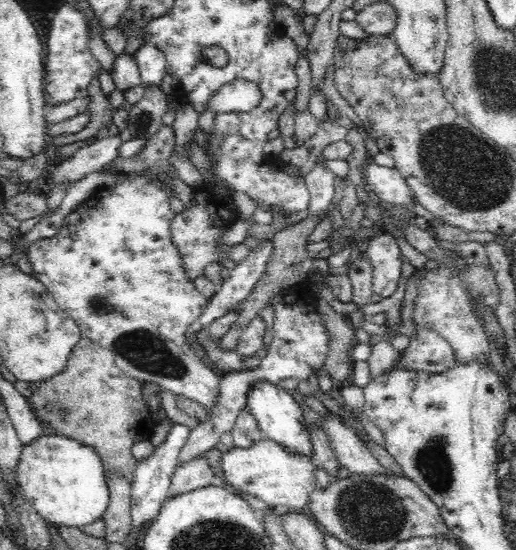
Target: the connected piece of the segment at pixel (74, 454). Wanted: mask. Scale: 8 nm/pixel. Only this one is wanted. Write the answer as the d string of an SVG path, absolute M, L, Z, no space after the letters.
M44 434L23 446L16 466L17 480L28 504L50 524L83 529L87 523L104 516L109 505L109 487L105 476L103 461L99 453L89 445L62 434Z

